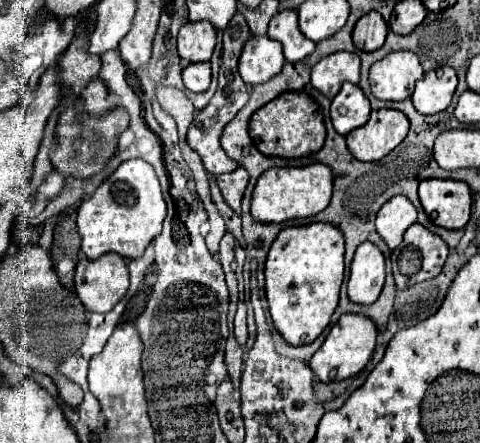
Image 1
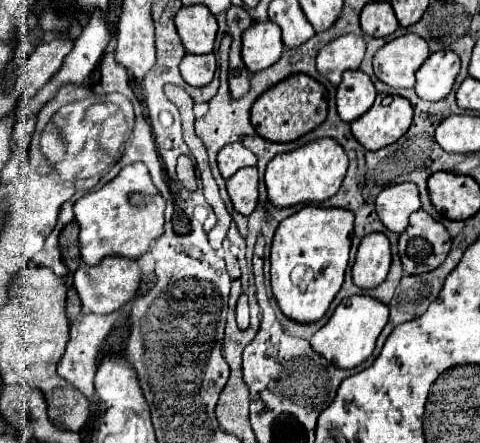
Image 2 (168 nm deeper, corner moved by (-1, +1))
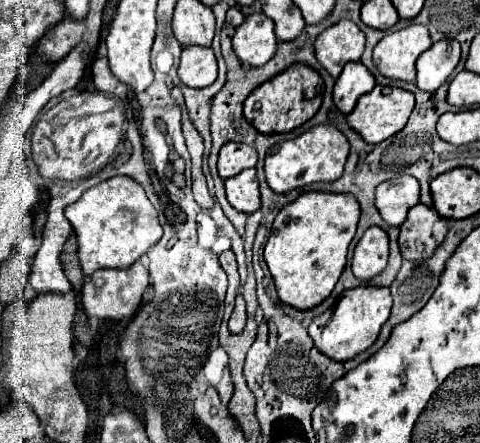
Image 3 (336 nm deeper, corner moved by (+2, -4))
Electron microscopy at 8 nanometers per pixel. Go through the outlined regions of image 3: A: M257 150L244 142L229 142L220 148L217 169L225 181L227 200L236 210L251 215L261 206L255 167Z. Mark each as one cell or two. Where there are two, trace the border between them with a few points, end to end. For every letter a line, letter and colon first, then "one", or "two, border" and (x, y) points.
A: two, border (253, 167), (248, 167), (224, 180)

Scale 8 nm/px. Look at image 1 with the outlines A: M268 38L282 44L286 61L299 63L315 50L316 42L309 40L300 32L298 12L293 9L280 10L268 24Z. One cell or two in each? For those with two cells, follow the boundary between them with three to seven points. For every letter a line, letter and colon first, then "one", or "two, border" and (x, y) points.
A: one

